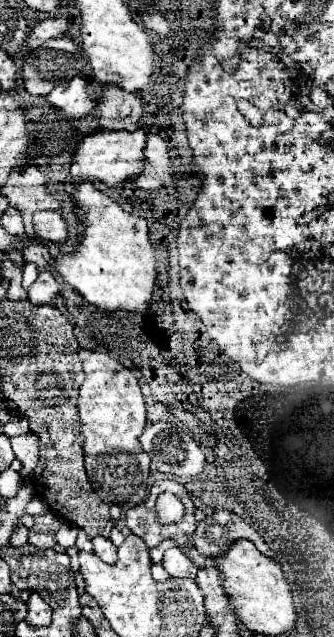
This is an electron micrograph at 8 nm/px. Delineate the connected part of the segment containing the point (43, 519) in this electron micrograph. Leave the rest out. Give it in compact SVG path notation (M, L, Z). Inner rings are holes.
M53 512L35 516L35 528L29 530L29 542L37 548L53 548L57 544L55 532L59 530L61 524L63 524L63 520Z

